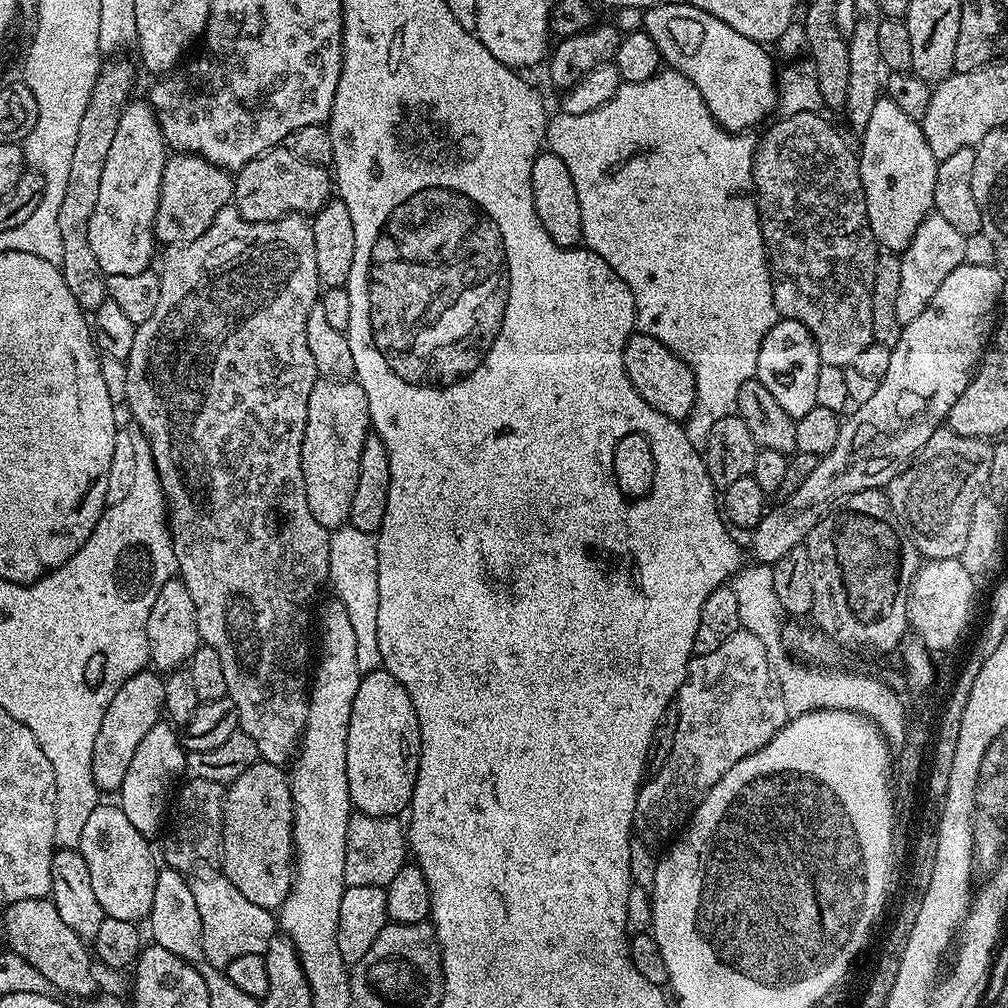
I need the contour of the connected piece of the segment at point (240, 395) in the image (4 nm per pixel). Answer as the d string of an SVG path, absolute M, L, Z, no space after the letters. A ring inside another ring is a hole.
M229 206L218 210L214 214L214 222L210 222L210 230L202 234L202 238L194 238L194 242L189 244L173 244L163 249L164 257L159 257L158 271L160 273L160 289L158 290L158 306L154 306L154 314L146 322L136 325L134 334L134 346L130 349L126 361L126 398L124 404L132 411L132 416L136 419L136 424L141 428L143 439L148 441L154 466L158 470L160 485L166 497L168 505L168 528L172 532L172 545L174 546L174 558L178 569L179 579L183 580L186 590L190 590L190 598L194 598L194 610L198 618L198 634L201 641L209 644L214 650L218 650L218 659L222 661L222 671L226 674L226 686L228 687L228 697L234 702L238 710L240 719L239 731L250 734L254 738L254 746L258 746L260 760L265 760L271 764L287 765L293 759L297 751L301 736L304 735L306 718L308 717L308 694L310 691L310 660L308 664L308 623L313 623L312 599L316 596L316 591L320 587L325 587L328 580L328 567L330 566L330 535L329 529L323 528L314 519L314 514L310 514L310 502L306 502L306 482L302 474L302 438L306 434L306 410L310 402L310 390L314 390L318 379L318 373L314 366L314 354L310 354L310 346L306 342L306 318L310 318L310 310L318 303L322 291L322 285L318 278L318 265L314 258L314 234L312 233L311 223L303 215L293 214L283 216L277 220L267 220L266 222L250 222L244 220L238 214L235 206Z

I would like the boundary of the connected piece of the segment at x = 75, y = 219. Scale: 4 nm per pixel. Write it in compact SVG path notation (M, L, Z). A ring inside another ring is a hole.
M108 64L101 67L90 94L90 102L82 114L82 123L78 126L78 138L74 141L74 155L70 162L70 175L66 181L66 195L62 197L58 213L58 231L62 233L62 262L60 273L74 294L74 302L85 313L95 313L106 298L106 277L94 258L94 249L90 246L90 217L98 203L98 190L102 183L102 170L106 167L106 154L114 142L114 133L118 130L118 118L122 118L124 108L133 95L132 83L136 80L136 68L132 64Z

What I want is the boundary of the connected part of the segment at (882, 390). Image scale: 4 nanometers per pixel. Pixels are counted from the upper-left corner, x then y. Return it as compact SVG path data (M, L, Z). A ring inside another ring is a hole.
M960 264L958 270L950 270L946 282L938 286L938 291L934 298L930 298L926 310L922 310L922 314L918 314L914 322L901 327L898 342L891 349L890 370L886 370L886 374L878 381L874 398L869 398L865 404L859 405L855 409L856 413L841 423L834 450L819 457L814 466L814 474L810 474L810 478L806 478L806 482L802 482L802 486L798 486L798 490L794 490L794 494L783 501L784 532L776 528L773 532L760 530L755 533L755 559L759 563L773 565L777 556L801 547L814 530L814 526L818 526L821 518L827 516L845 496L865 492L868 488L883 489L915 460L922 446L926 446L926 442L930 442L933 434L947 421L950 406L958 402L962 390L966 390L966 386L972 381L974 369L989 347L990 337L994 332L994 321L998 316L1000 295L1006 290L1006 284L1000 275L1001 269L990 264Z

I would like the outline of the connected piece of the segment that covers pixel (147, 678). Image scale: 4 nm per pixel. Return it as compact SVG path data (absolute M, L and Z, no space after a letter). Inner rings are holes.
M145 670L122 682L118 694L110 698L110 706L106 706L106 714L102 714L102 726L98 726L98 738L94 738L92 773L101 793L119 793L138 745L156 724L161 723L163 711L164 681L155 671Z

